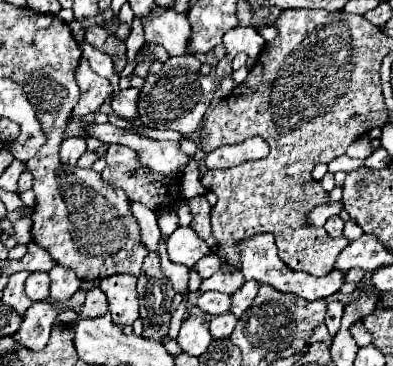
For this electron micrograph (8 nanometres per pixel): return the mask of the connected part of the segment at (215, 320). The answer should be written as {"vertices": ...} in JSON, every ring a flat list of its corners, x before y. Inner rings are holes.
{"vertices":[[233,312,217,314,217,316,211,318,211,324,209,324,211,336,213,336,213,338,229,338,229,334,231,334,233,328,235,328,235,324,237,324,237,318,235,318]]}

